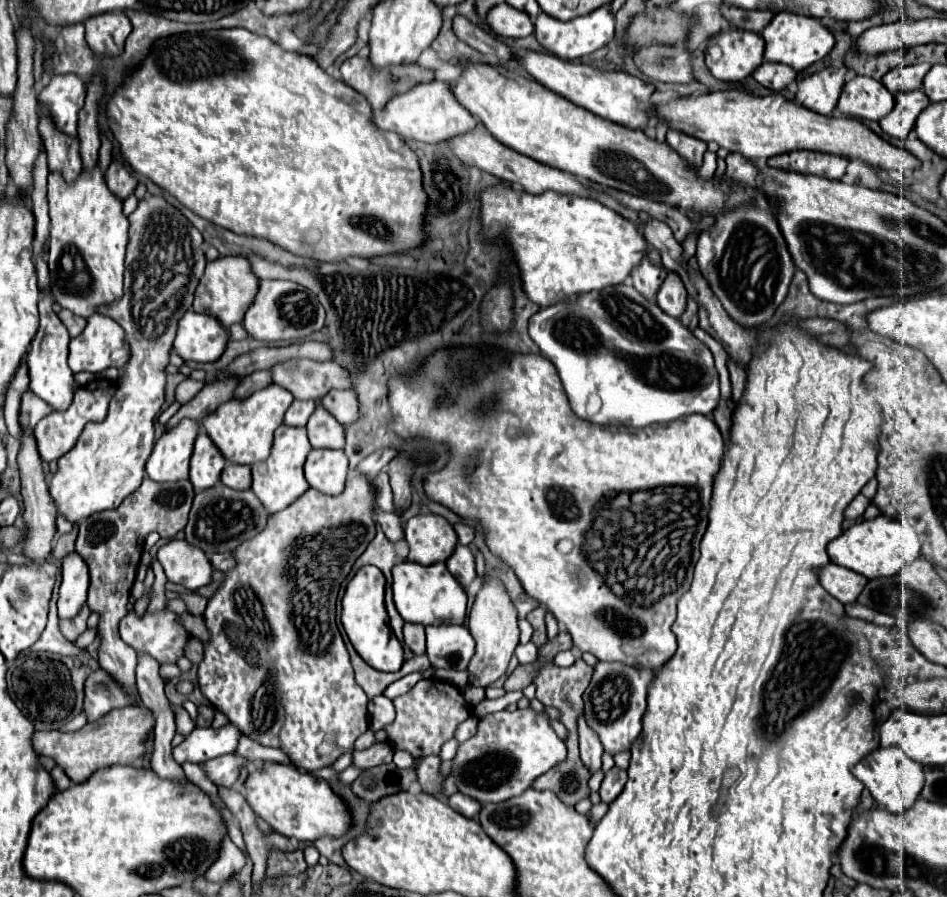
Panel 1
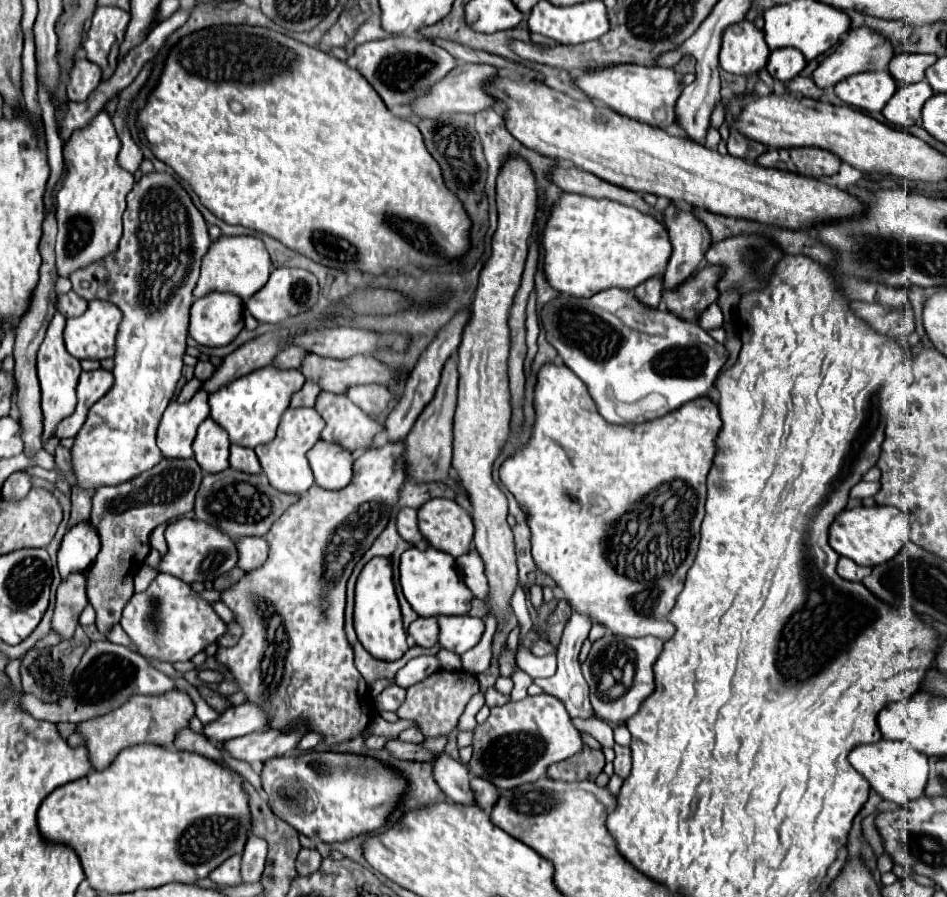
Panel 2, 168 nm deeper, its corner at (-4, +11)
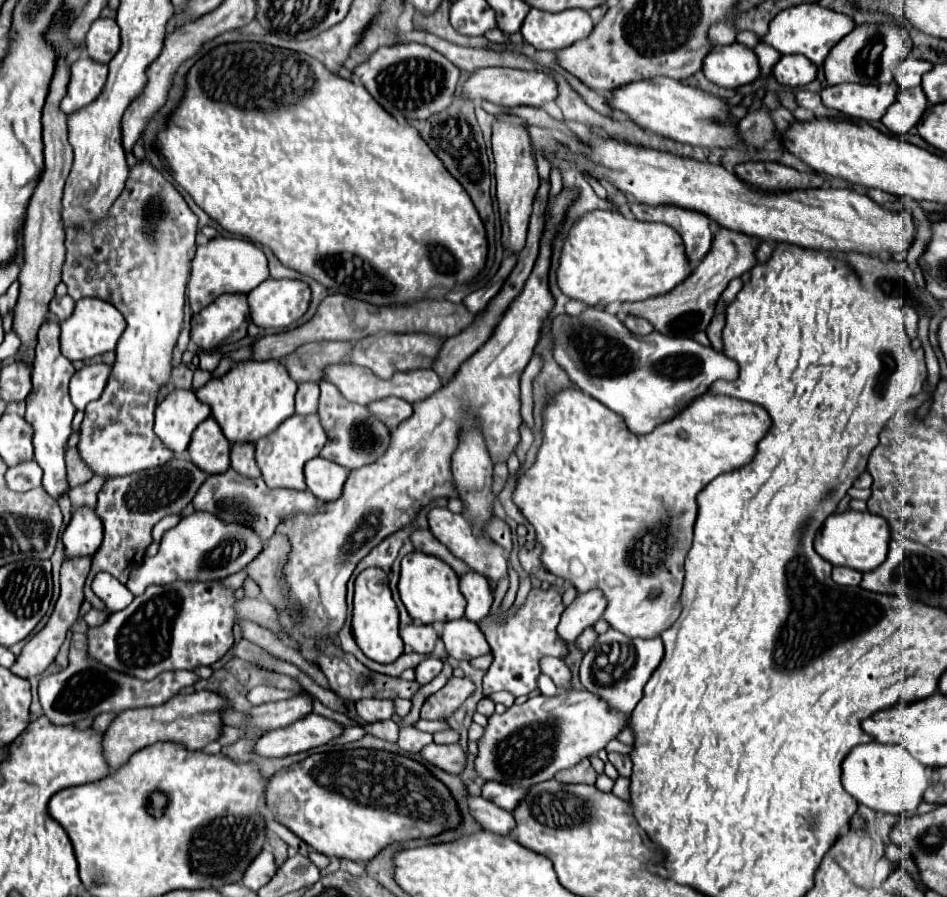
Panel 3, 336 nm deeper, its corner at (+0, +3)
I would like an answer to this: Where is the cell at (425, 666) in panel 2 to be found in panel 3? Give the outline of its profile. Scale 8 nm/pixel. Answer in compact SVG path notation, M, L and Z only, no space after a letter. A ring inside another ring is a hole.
M427 657L427 659L421 661L421 663L417 665L417 669L415 669L415 671L417 671L417 681L419 681L421 685L433 681L433 679L439 675L441 667L443 667L443 663L441 663L439 659L435 659L435 657Z

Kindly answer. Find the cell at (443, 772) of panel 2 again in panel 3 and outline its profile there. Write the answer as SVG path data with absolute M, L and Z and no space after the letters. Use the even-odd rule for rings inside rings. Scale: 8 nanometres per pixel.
M469 795L467 803L469 803L469 811L473 813L473 817L483 825L483 829L487 829L491 833L509 835L517 825L511 811L501 809L483 797L471 797Z

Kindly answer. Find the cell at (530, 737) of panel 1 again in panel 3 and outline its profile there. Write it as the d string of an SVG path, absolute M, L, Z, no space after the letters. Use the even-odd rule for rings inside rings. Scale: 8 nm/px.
M569 689L553 697L529 697L523 705L513 705L503 715L495 713L489 717L485 735L479 739L475 767L485 781L531 787L553 779L557 771L569 769L581 759L605 749L605 745L629 723L629 717L631 715L611 709L601 697L589 691Z

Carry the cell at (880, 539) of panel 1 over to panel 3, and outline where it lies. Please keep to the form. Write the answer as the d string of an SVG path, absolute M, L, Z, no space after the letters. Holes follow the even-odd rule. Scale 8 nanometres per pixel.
M845 511L827 517L827 521L815 537L815 551L831 565L843 565L865 573L877 569L887 559L889 541L889 525L885 525L883 517L877 517L869 511Z

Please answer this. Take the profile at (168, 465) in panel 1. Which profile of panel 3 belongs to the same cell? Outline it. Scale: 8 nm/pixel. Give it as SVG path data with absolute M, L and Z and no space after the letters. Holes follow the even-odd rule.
M175 389L155 409L155 433L179 455L187 449L195 427L209 415L209 405L201 403L193 391Z

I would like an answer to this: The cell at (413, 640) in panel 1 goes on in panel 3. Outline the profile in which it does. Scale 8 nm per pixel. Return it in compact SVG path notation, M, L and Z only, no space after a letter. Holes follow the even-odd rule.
M407 625L405 629L401 629L401 639L411 651L429 655L429 653L433 653L439 637L437 637L433 625Z

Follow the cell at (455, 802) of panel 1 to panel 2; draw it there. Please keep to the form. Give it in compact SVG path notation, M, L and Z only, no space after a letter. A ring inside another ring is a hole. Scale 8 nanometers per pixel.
M481 777L471 779L471 791L475 795L475 803L481 809L491 807L497 801L497 789L493 789L493 785L489 785L487 781L481 781Z

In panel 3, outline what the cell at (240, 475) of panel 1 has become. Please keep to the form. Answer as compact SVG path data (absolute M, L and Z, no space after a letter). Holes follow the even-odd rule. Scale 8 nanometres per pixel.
M235 443L231 447L231 467L245 477L259 477L259 467L255 463L255 445L253 443Z

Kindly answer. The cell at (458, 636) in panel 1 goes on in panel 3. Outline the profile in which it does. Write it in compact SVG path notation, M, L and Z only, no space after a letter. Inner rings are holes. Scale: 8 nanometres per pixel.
M455 619L455 621L447 621L445 629L441 633L441 639L445 643L447 653L453 659L475 659L481 655L491 653L491 647L485 639L485 635L481 633L477 623L471 623L467 619Z

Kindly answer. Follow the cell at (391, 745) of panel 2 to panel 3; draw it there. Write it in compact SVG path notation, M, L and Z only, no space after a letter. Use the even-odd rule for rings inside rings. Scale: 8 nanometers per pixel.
M429 743L427 747L423 747L421 755L425 761L441 767L447 773L455 773L455 775L459 775L467 763L467 753L461 749L461 745Z

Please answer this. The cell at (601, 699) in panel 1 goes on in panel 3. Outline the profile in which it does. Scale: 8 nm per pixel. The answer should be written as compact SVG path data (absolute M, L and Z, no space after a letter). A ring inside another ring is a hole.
M609 629L605 635L599 635L597 643L585 653L581 661L581 683L587 691L599 695L609 703L609 707L631 713L637 701L643 697L643 687L649 681L651 673L663 659L663 641L655 639L629 639L621 631Z

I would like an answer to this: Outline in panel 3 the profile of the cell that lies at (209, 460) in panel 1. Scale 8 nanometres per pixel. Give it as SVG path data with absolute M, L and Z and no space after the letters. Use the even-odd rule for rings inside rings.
M207 417L207 421L197 425L187 447L191 461L209 475L225 473L225 469L229 469L229 451L231 443L225 439L213 417Z

